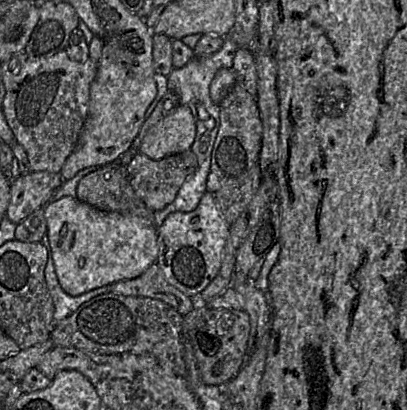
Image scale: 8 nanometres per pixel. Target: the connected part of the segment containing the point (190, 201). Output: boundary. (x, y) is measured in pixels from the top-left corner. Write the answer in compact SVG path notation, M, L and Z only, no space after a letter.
M198 135L191 150L197 155L198 169L184 182L173 202L166 205L162 210L155 211L154 224L156 228L162 224L171 212L189 212L196 209L207 192L206 181L210 170L210 159L205 159L205 153L201 153L201 139Z

